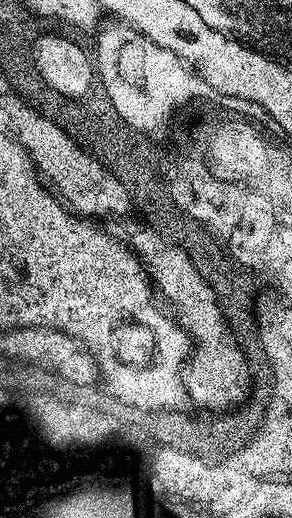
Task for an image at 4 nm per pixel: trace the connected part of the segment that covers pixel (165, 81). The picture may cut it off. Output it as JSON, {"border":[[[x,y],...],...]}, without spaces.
{"border":[[[128,25],[108,26],[103,33],[101,46],[101,70],[109,86],[113,103],[120,115],[129,123],[153,131],[169,119],[169,111],[177,103],[185,103],[193,95],[205,92],[205,80],[193,72],[184,60],[167,48],[157,47],[155,41]]]}

